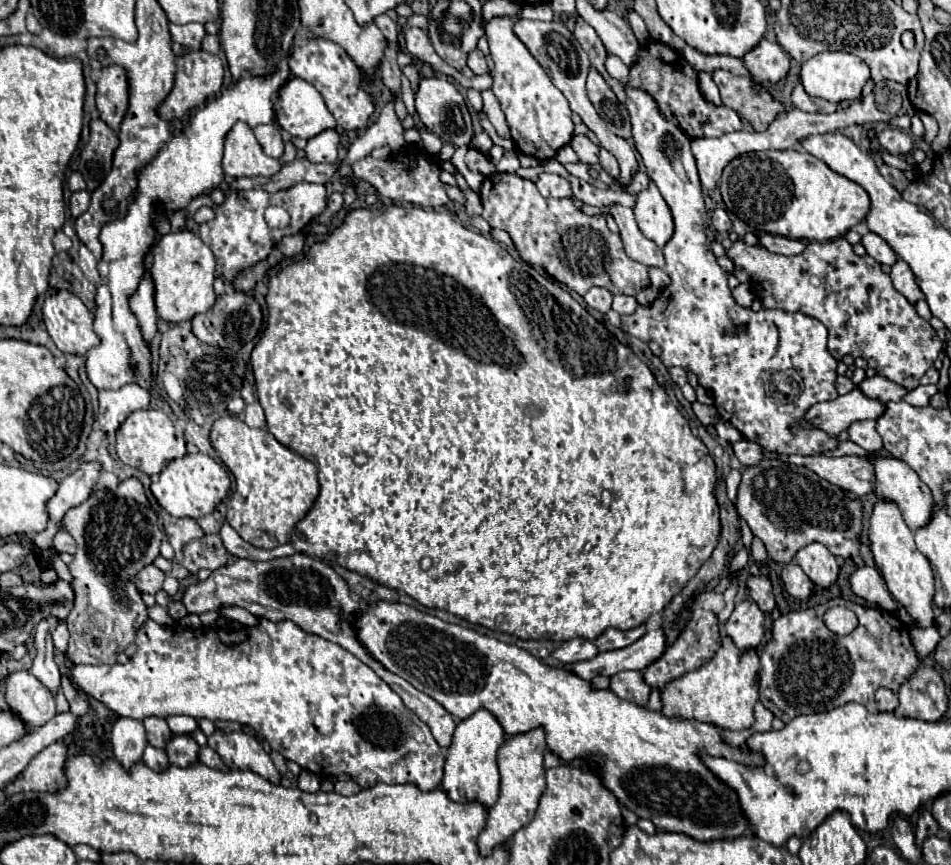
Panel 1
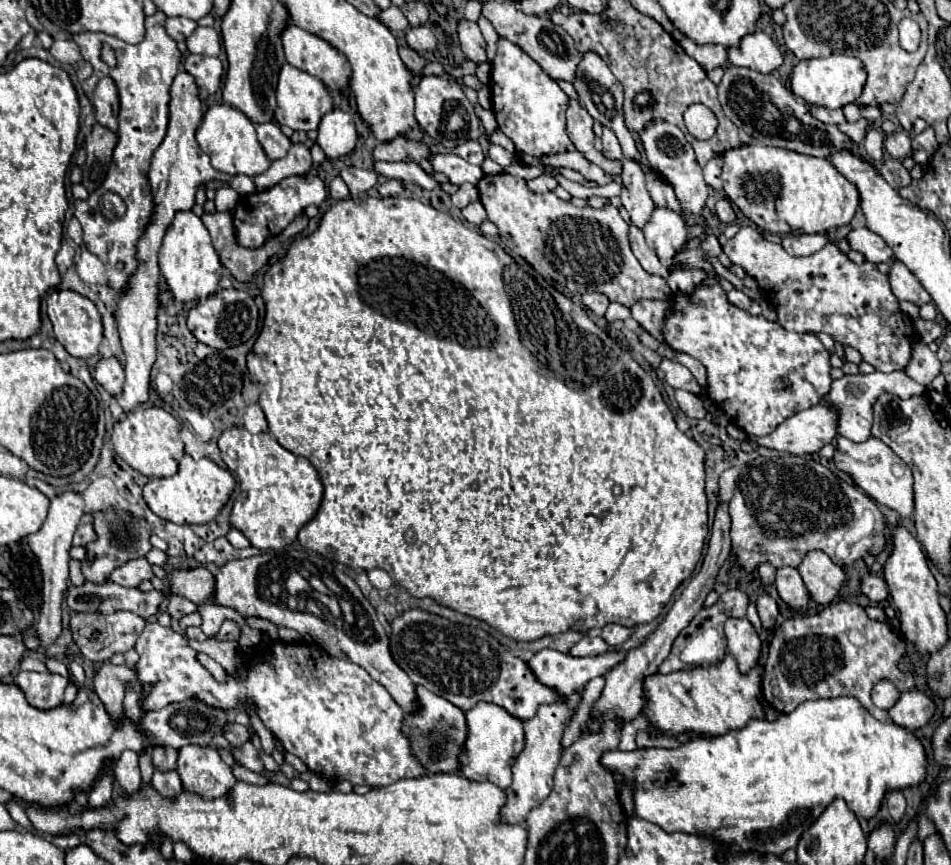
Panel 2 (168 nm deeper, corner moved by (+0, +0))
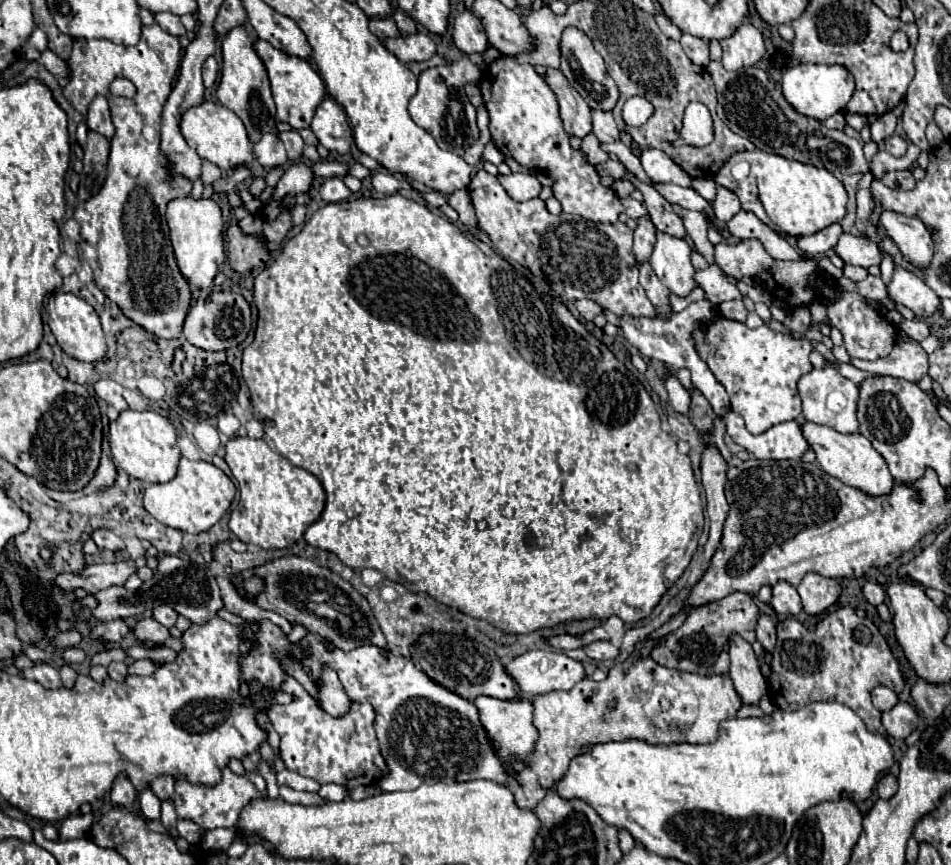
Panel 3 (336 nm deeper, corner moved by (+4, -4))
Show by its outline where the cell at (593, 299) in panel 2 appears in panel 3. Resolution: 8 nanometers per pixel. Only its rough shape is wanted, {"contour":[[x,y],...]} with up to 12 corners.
{"contour":[[578,300],[576,308],[586,320],[602,314],[594,300]]}

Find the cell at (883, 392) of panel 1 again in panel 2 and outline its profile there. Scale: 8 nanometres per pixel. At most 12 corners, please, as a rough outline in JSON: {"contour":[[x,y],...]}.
{"contour":[[904,372],[844,374],[822,404],[838,412],[838,434],[870,438],[872,404],[884,392],[926,394]]}

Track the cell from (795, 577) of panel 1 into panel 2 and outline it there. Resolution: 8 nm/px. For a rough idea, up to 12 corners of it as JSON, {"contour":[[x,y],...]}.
{"contour":[[796,568],[776,572],[778,596],[792,608],[808,605],[810,594]]}

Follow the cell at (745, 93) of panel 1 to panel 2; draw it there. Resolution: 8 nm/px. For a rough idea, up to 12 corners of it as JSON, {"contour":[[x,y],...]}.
{"contour":[[728,66],[724,114],[758,144],[828,158],[856,144],[774,74]]}

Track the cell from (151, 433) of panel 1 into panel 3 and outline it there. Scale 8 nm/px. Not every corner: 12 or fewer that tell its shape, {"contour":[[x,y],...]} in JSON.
{"contour":[[152,410],[110,422],[114,464],[144,482],[170,482],[176,430]]}

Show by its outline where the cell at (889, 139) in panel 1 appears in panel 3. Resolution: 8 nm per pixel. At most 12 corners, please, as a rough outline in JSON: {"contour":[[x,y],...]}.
{"contour":[[890,136],[884,142],[884,152],[892,156],[906,154],[906,140]]}

